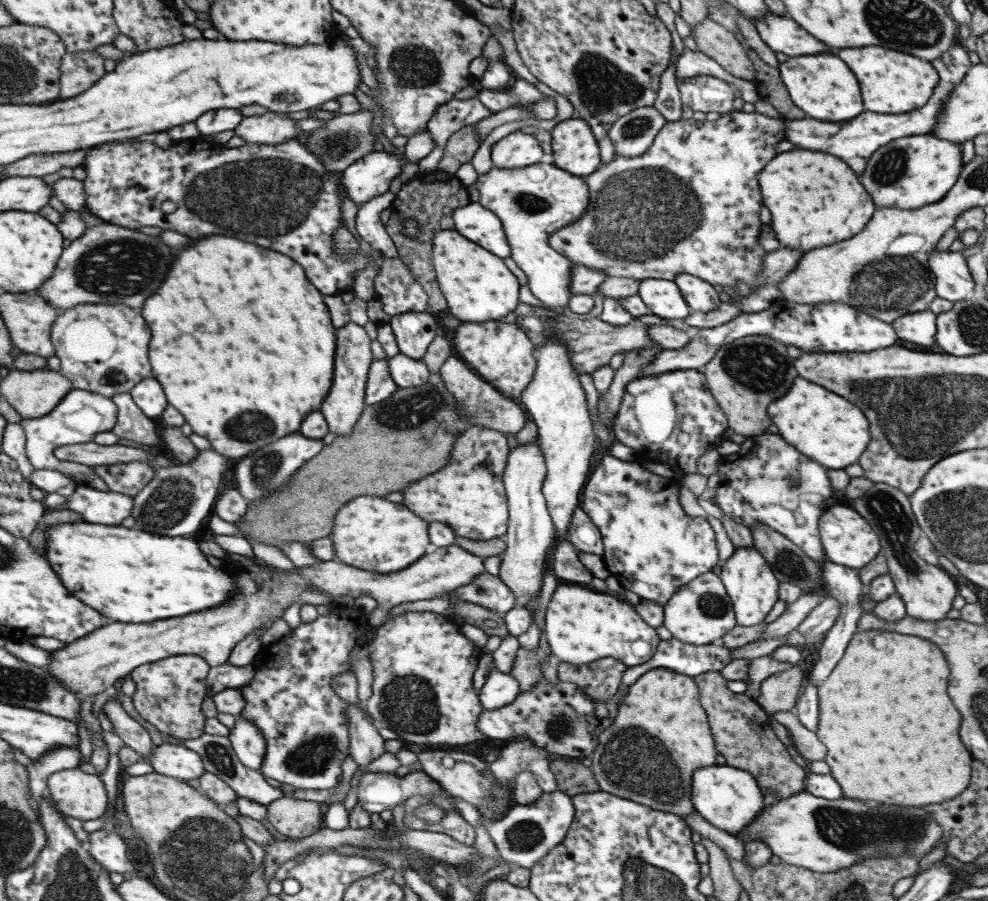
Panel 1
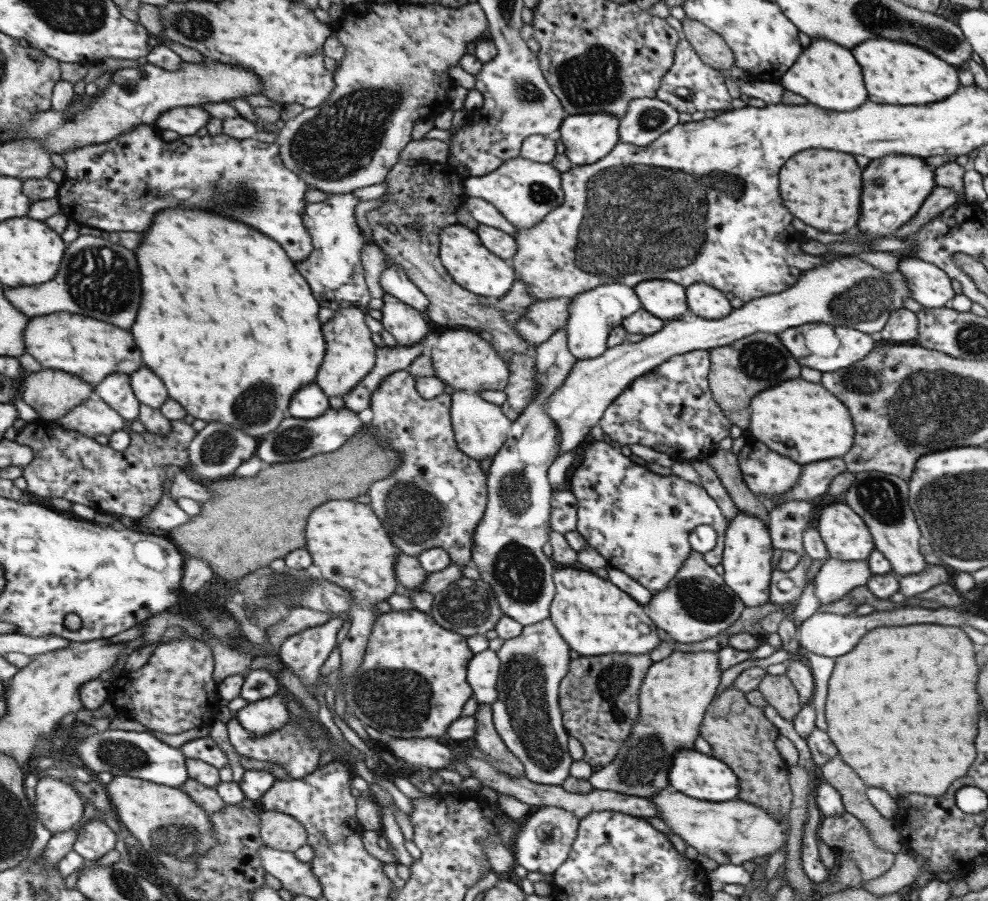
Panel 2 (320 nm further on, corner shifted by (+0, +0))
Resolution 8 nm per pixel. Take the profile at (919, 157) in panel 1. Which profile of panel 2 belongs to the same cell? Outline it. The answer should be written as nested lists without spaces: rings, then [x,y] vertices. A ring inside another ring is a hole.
[[[893,154],[871,160],[861,172],[863,190],[857,230],[866,232],[869,236],[884,236],[892,234],[896,228],[905,224],[919,210],[921,203],[936,185],[931,168],[918,156]]]

